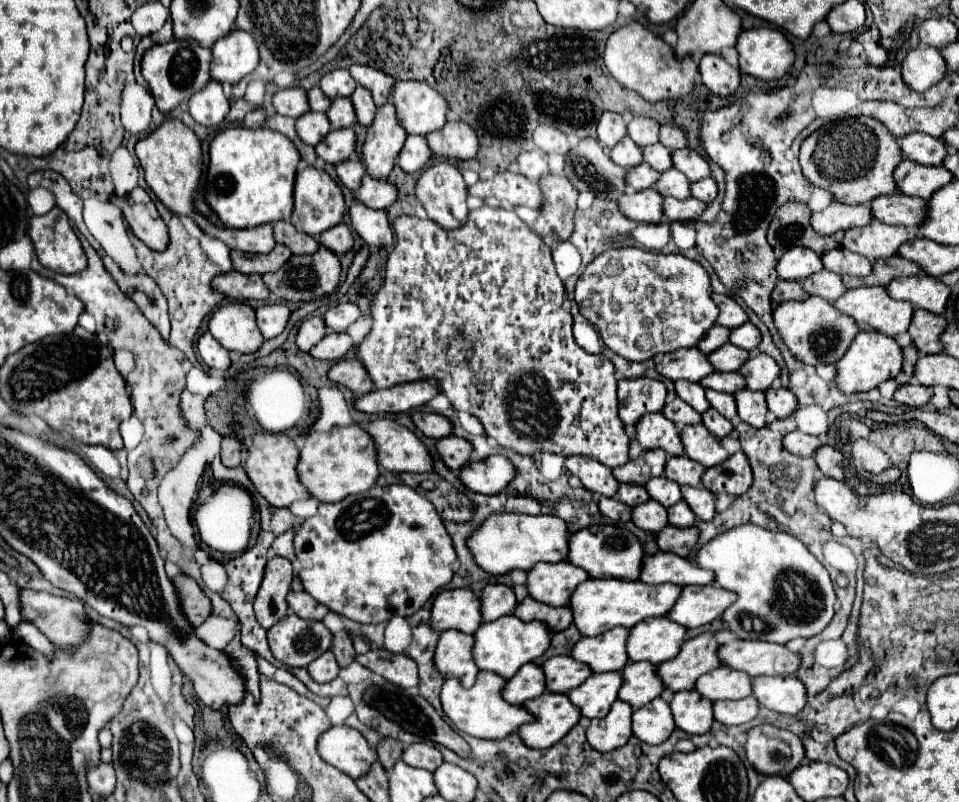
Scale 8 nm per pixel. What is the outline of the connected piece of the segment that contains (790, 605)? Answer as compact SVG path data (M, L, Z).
M753 523L739 525L701 545L695 561L701 569L715 573L715 585L737 593L737 601L723 611L721 619L739 639L761 639L785 645L795 637L809 639L821 633L833 619L837 597L827 569L809 553L809 549L799 539L785 531L769 531Z

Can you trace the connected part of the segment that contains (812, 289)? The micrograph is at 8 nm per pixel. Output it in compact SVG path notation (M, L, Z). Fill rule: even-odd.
M821 269L817 271L815 275L809 275L809 279L803 281L803 291L807 295L817 295L817 297L823 297L827 301L835 301L839 299L847 289L843 287L843 281L839 275L827 271L827 269Z

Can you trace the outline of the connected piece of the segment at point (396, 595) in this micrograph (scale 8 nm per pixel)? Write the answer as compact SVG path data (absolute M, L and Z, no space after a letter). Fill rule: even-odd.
M373 485L369 491L349 495L343 501L321 503L317 515L303 521L293 545L303 565L299 571L303 589L331 611L357 623L385 623L395 615L413 615L431 595L449 585L453 567L457 567L457 555L439 513L407 485Z

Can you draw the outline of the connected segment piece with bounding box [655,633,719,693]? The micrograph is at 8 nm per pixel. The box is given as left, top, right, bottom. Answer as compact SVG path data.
M713 633L687 639L677 657L657 665L655 673L667 691L691 691L699 675L719 667L719 659L715 659L715 647L719 647L719 643L715 641Z

